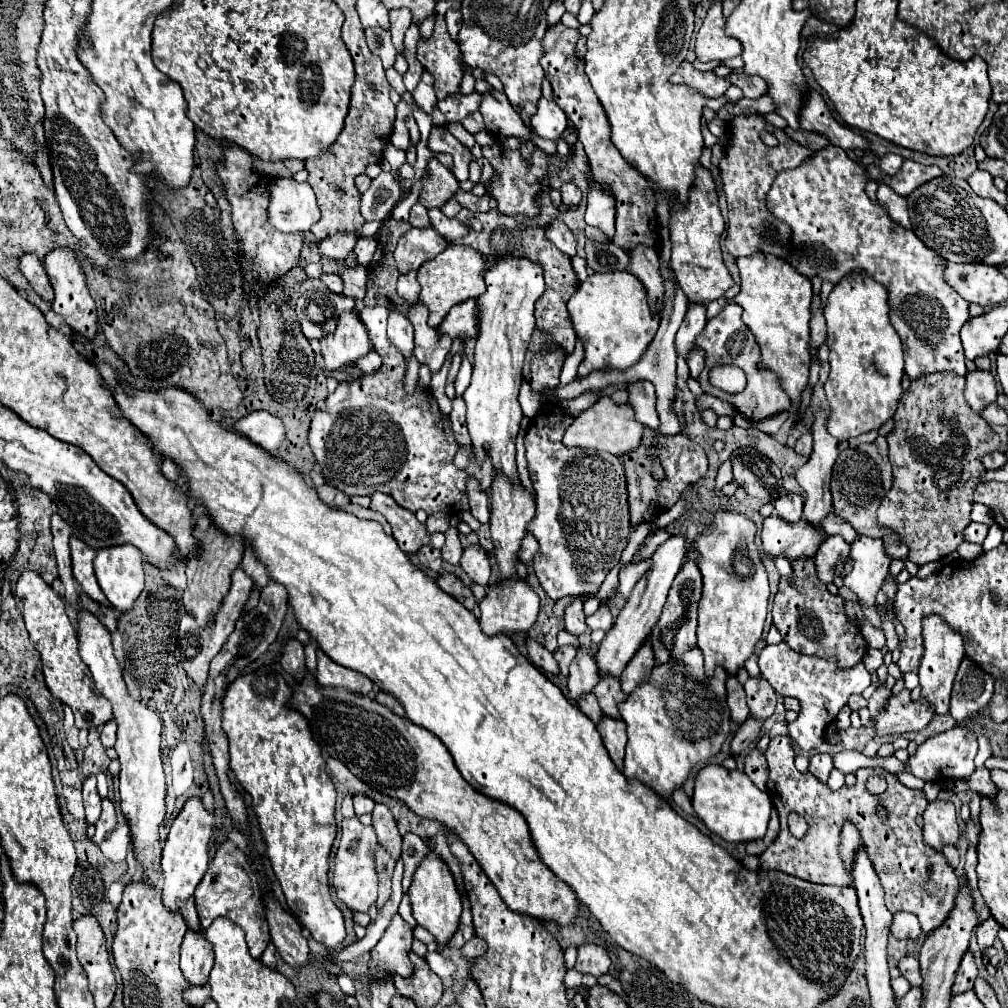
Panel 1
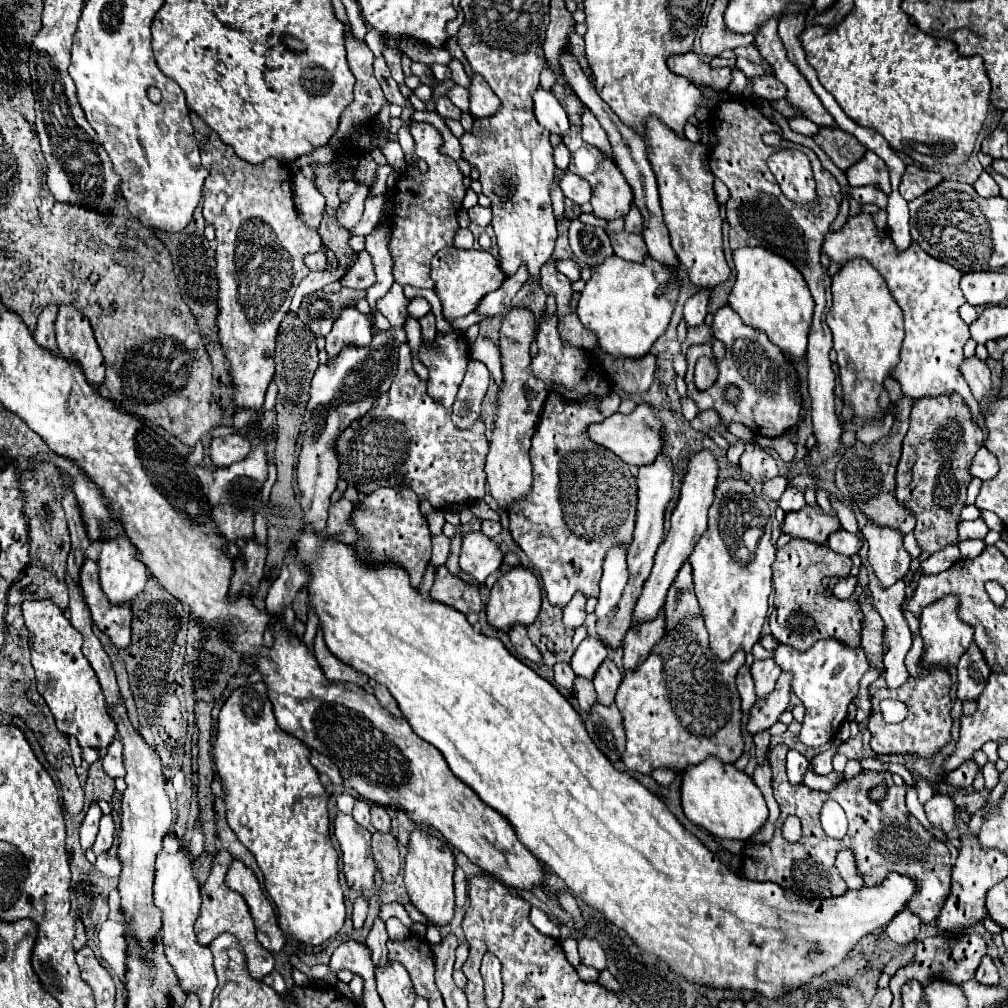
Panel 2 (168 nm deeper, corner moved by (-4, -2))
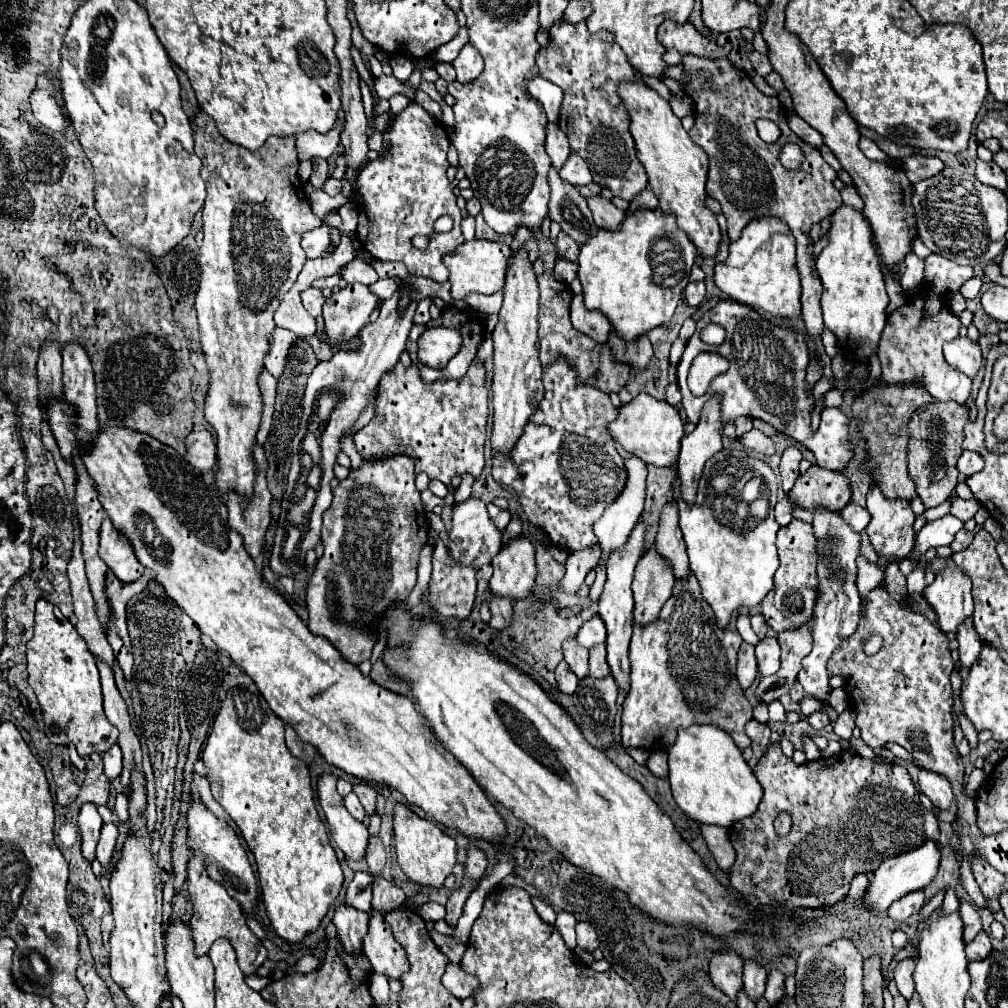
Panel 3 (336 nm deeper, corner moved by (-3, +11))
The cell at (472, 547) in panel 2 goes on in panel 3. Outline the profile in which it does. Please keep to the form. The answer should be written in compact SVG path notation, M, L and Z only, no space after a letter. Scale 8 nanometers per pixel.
M469 498L463 504L453 508L453 528L451 528L451 534L449 534L449 548L455 556L455 560L459 560L461 564L471 566L475 570L479 570L483 564L489 564L495 558L495 554L503 548L501 532L489 520L487 508L481 500Z

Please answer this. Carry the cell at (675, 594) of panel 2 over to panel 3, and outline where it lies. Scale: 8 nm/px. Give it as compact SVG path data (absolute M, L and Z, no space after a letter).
M667 502L665 510L663 510L655 550L671 566L673 576L677 580L683 580L683 578L687 578L691 574L683 534L681 534L681 528L679 528L679 512L677 512L677 506L673 502Z

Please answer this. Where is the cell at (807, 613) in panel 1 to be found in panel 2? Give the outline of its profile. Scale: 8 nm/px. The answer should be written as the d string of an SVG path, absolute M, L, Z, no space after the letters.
M790 539L784 547L776 551L776 561L772 565L774 569L774 611L770 615L770 631L778 643L790 645L798 651L806 651L812 643L820 639L838 639L850 647L860 645L860 629L864 623L864 615L860 611L860 605L856 603L858 597L850 595L848 599L836 599L832 595L826 595L826 587L822 585L822 579L826 577L840 577L848 579L852 569L852 559L844 555L836 555L828 545L816 545L808 543L806 539Z

